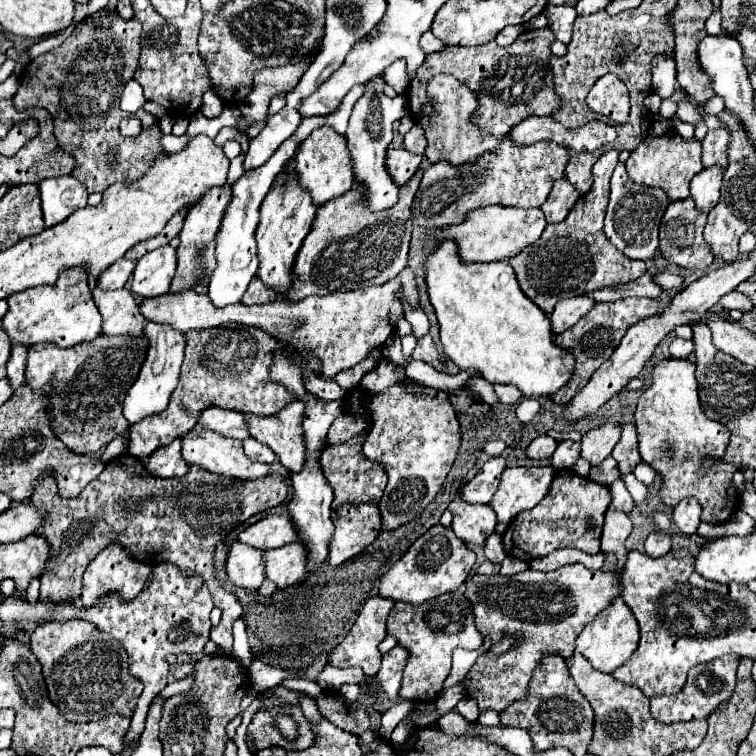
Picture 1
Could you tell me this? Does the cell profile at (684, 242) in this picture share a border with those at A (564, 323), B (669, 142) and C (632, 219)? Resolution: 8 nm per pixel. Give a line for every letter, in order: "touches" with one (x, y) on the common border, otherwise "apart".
A: apart
B: touches (680, 199)
C: touches (659, 226)

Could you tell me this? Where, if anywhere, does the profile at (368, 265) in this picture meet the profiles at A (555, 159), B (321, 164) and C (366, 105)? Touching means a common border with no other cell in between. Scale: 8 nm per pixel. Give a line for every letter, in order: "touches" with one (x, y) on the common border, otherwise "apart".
A: touches (414, 197)
B: touches (337, 196)
C: touches (368, 203)

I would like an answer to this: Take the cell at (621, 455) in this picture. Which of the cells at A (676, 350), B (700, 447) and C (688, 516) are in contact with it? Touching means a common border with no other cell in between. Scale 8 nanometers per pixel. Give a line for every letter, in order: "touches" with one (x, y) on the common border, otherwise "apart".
A: apart
B: touches (637, 442)
C: apart

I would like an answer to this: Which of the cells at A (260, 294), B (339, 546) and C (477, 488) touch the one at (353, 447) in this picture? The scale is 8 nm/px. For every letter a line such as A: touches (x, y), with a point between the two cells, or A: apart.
A: apart
B: touches (354, 504)
C: apart

